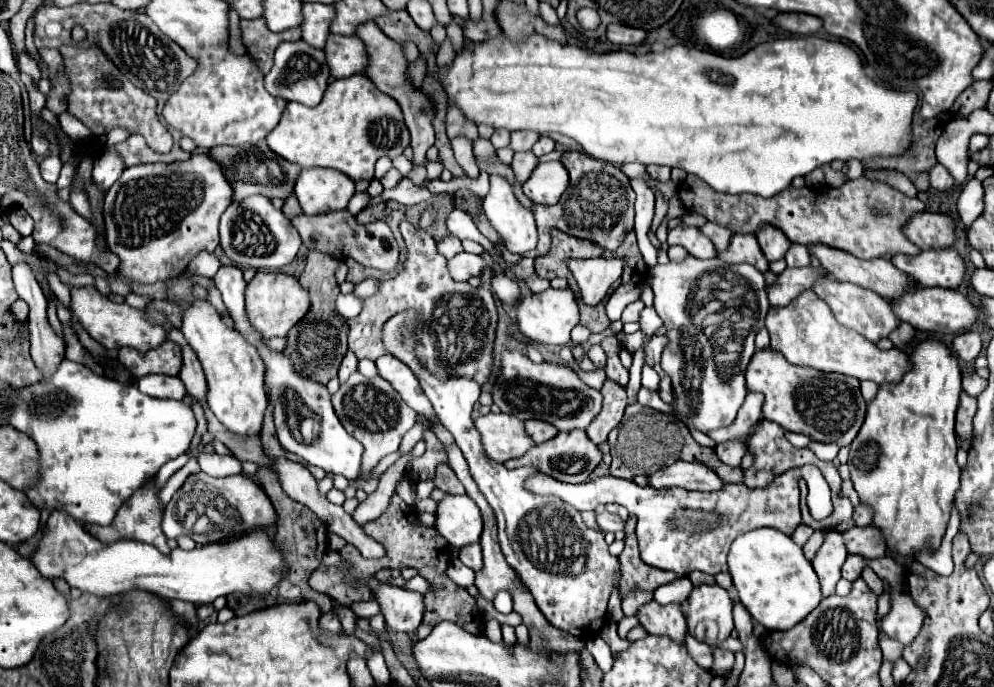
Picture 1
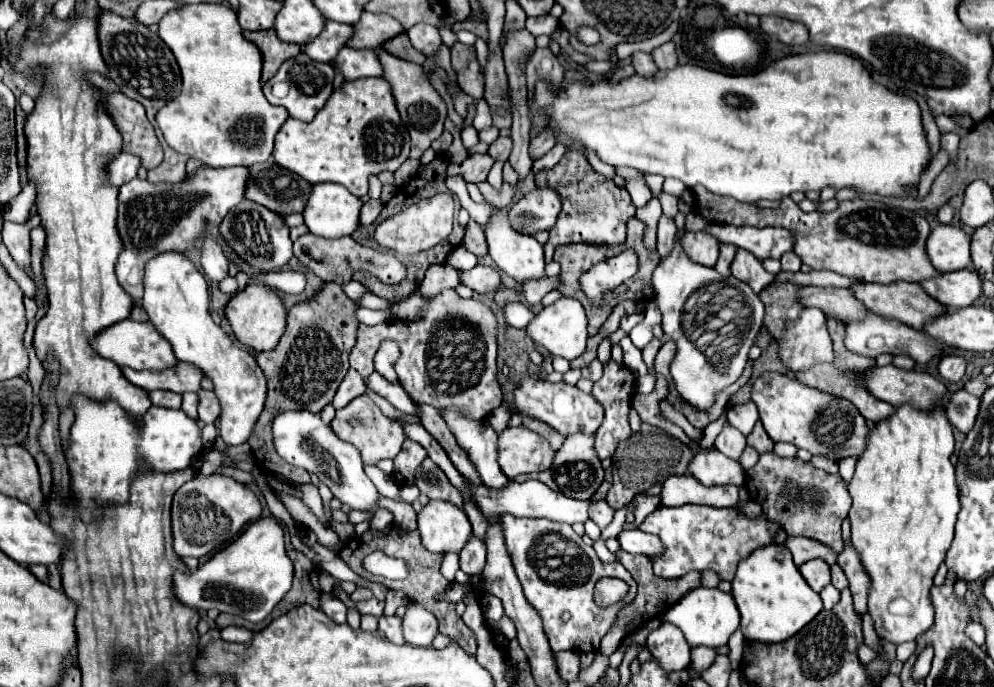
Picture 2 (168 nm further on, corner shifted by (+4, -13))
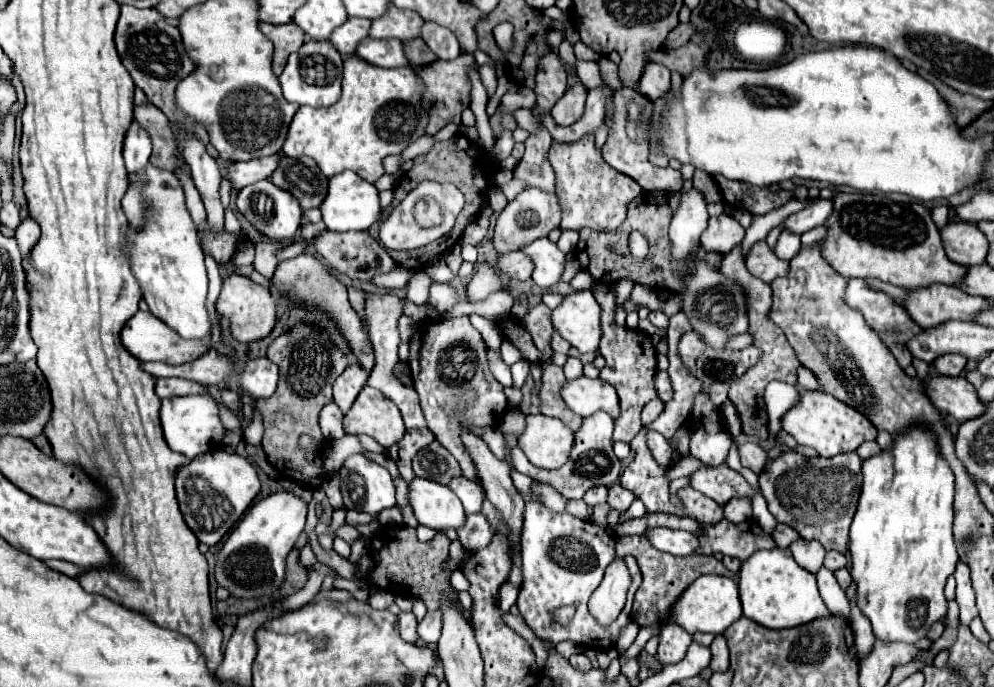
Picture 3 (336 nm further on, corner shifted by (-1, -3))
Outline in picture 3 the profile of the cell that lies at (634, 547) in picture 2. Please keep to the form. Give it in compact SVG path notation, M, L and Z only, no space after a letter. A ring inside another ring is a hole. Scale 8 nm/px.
M648 528L644 532L652 546L658 550L670 552L674 556L690 556L698 550L698 538L692 532L684 530L670 530L670 528Z

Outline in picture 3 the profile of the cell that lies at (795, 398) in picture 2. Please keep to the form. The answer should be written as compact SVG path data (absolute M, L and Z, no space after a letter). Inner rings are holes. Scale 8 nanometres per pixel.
M800 390L800 394L802 400L782 418L782 428L792 434L798 444L814 448L822 458L834 458L840 452L854 452L866 440L876 440L876 428L858 410L852 410L826 392Z

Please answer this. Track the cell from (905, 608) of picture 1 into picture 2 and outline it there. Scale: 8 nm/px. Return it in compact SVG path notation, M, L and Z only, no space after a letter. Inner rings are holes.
M901 404L887 420L877 422L865 442L865 452L857 458L855 474L849 482L849 494L853 506L849 510L851 538L859 554L863 556L863 566L871 576L869 592L869 614L875 620L877 636L887 638L893 644L903 644L915 640L919 634L927 632L933 624L933 608L929 600L929 588L933 586L933 576L939 564L945 560L945 552L953 540L953 528L957 522L959 492L955 484L955 466L951 464L953 454L953 432L943 408L919 410L911 404ZM895 598L905 598L911 604L911 612L891 614L889 604Z

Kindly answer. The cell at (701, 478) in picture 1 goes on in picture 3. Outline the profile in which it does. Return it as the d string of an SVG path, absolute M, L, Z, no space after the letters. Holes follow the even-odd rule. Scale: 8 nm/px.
M726 464L722 466L704 466L692 474L690 486L704 496L712 498L716 504L724 506L732 498L754 498L756 488L752 488L744 476Z

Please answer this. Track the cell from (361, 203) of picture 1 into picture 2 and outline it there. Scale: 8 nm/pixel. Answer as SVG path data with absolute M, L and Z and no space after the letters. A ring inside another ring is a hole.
M367 200L367 202L363 204L363 208L361 208L359 224L361 224L361 226L369 226L369 224L373 224L375 218L379 216L381 208L383 208L383 204L381 204L379 200Z

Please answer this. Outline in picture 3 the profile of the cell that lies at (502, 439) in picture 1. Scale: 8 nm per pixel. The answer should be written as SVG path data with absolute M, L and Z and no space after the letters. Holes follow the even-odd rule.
M544 414L528 416L526 422L528 426L518 438L518 444L526 452L528 460L538 468L560 468L570 458L574 432L564 426L562 420Z

